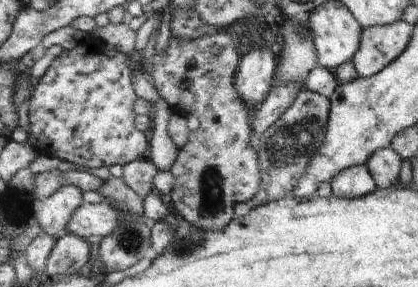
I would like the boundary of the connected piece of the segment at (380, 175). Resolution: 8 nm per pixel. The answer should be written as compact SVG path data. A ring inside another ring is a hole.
M392 148L380 149L370 157L367 166L380 188L389 189L400 183L401 155Z

